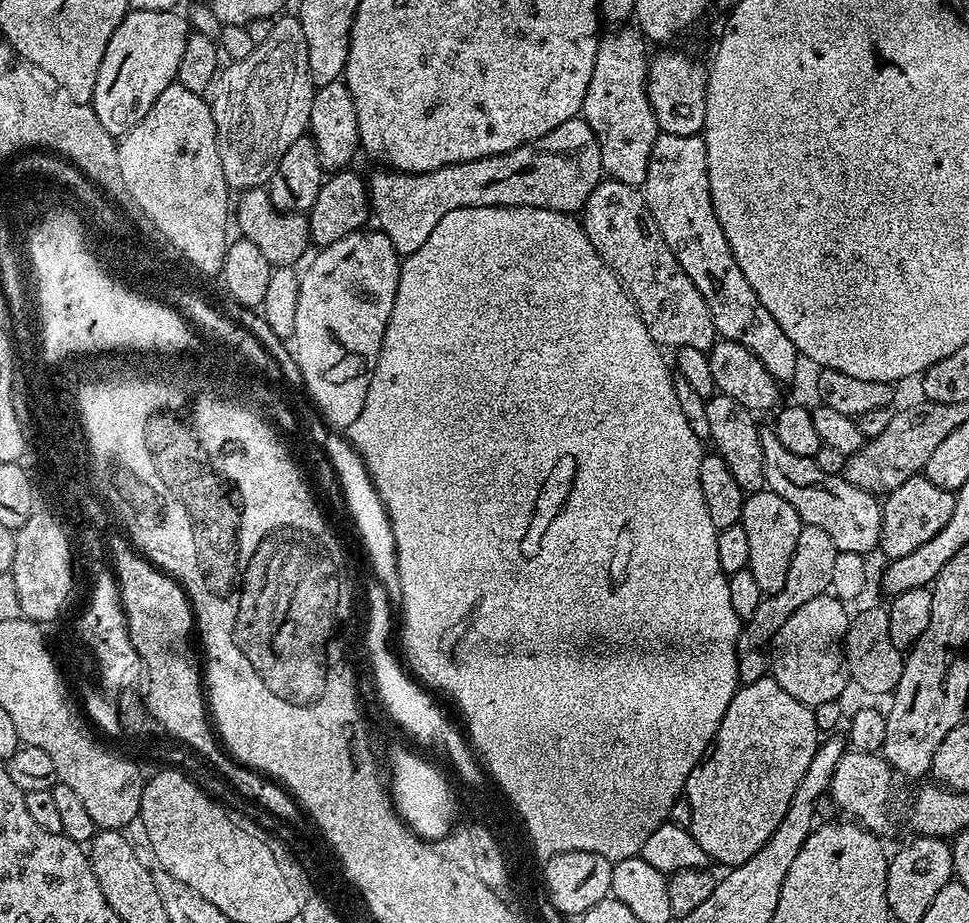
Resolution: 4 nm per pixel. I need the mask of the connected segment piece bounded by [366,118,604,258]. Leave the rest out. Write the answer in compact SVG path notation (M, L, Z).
M583 118L575 120L567 120L562 122L562 126L558 126L554 130L550 130L550 134L546 134L542 138L538 138L529 144L518 146L514 150L510 150L506 154L494 154L486 158L478 158L470 162L462 162L461 164L451 164L450 166L442 166L438 170L430 170L429 172L397 172L395 170L376 170L371 177L367 177L368 198L370 201L370 212L374 217L375 227L386 234L386 238L390 238L390 242L394 246L397 256L403 258L414 254L414 250L419 250L425 242L426 238L430 238L430 233L434 231L434 226L438 226L438 222L442 222L442 218L446 214L450 214L450 210L462 210L463 208L541 208L542 210L558 210L569 214L576 214L583 209L584 204L590 198L590 194L595 190L604 176L604 167L602 166L602 154L598 150L598 138L594 138L594 130L590 130L590 126Z

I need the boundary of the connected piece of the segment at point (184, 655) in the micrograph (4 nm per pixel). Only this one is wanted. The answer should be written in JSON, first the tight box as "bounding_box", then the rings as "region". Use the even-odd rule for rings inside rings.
{"bounding_box":[107,534,249,784],"region":[[[120,534],[113,540],[109,539],[107,551],[120,586],[129,634],[146,669],[146,676],[148,672],[146,685],[151,689],[152,713],[159,716],[177,736],[182,736],[201,751],[208,752],[216,760],[216,770],[227,781],[236,776],[236,780],[244,780],[244,784],[249,784],[249,776],[244,776],[244,772],[236,772],[236,768],[223,760],[205,738],[207,721],[200,697],[206,694],[206,688],[202,683],[202,664],[194,643],[194,621],[191,618],[192,605],[188,593],[167,572],[156,569],[152,561],[141,555],[135,547],[124,548],[124,539]]]}

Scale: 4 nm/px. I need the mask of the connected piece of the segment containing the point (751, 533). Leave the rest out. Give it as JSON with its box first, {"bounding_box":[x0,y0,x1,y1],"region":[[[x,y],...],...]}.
{"bounding_box":[740,490,802,596],"region":[[[765,490],[751,493],[745,499],[740,523],[746,530],[746,542],[750,546],[747,568],[754,574],[758,590],[764,596],[778,594],[778,590],[782,590],[786,582],[790,558],[798,542],[798,534],[802,527],[800,515],[794,510],[794,506],[790,506],[790,502],[786,502],[786,498],[778,498],[778,494]]]}

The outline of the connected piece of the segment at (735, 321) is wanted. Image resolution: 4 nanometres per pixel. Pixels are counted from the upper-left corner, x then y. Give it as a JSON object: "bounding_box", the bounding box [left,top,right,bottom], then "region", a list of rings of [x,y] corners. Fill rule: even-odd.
{"bounding_box":[642,132,802,382],"region":[[[661,132],[654,142],[654,150],[650,150],[650,166],[646,170],[642,191],[662,238],[666,238],[666,246],[670,246],[674,258],[678,258],[678,266],[686,270],[686,278],[698,286],[698,294],[702,294],[710,310],[710,318],[714,318],[717,337],[738,342],[738,346],[746,346],[746,350],[750,350],[750,354],[754,354],[754,358],[758,358],[778,382],[794,379],[796,363],[801,363],[802,357],[796,351],[794,342],[786,338],[786,330],[774,322],[774,314],[770,314],[770,310],[758,302],[758,294],[754,294],[754,286],[746,282],[746,274],[742,274],[742,266],[738,266],[730,250],[730,242],[726,242],[726,234],[722,234],[722,226],[714,214],[703,135],[683,136]]]}

